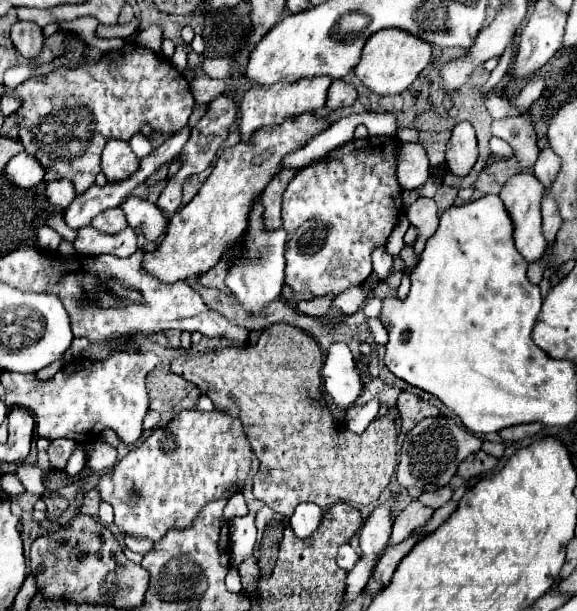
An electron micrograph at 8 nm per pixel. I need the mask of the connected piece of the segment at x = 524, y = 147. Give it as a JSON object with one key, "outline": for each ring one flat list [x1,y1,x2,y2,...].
{"outline":[[528,115,504,117,498,121,492,121,492,135,512,143,514,159,520,163,520,167,530,169,536,163,536,157,538,157,536,133,532,129]]}

